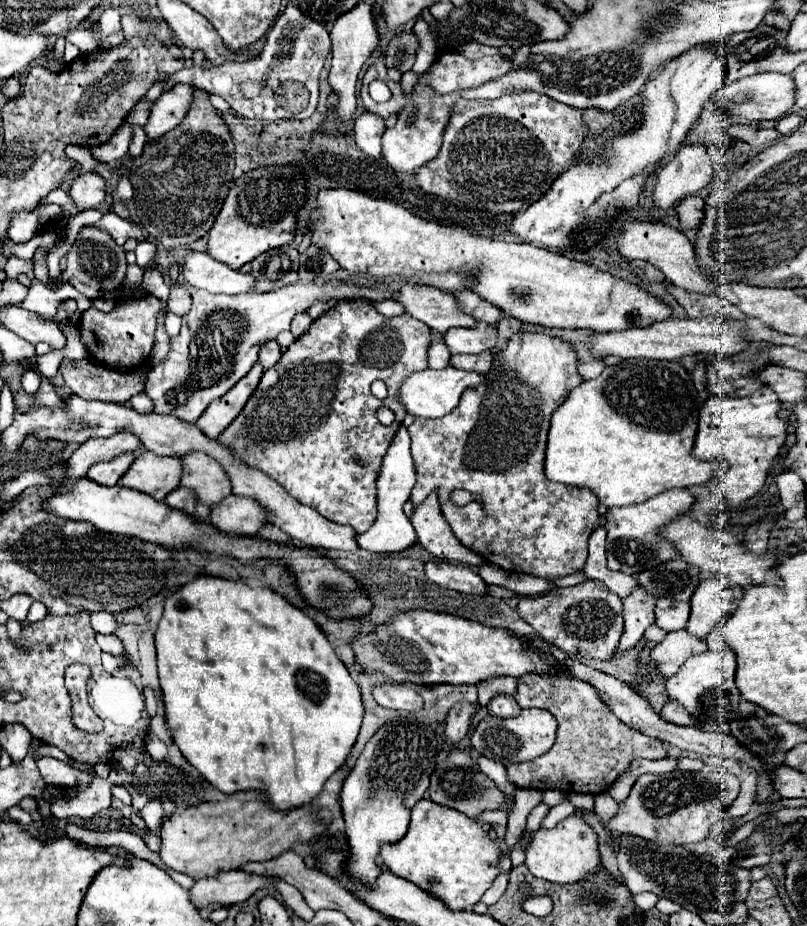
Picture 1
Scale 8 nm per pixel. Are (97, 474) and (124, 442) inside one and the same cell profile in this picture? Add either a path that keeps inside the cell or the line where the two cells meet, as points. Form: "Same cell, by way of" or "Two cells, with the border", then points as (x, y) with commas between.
Two cells, with the border (85, 477), (88, 468), (98, 464), (98, 462), (109, 462), (125, 453), (138, 454)

